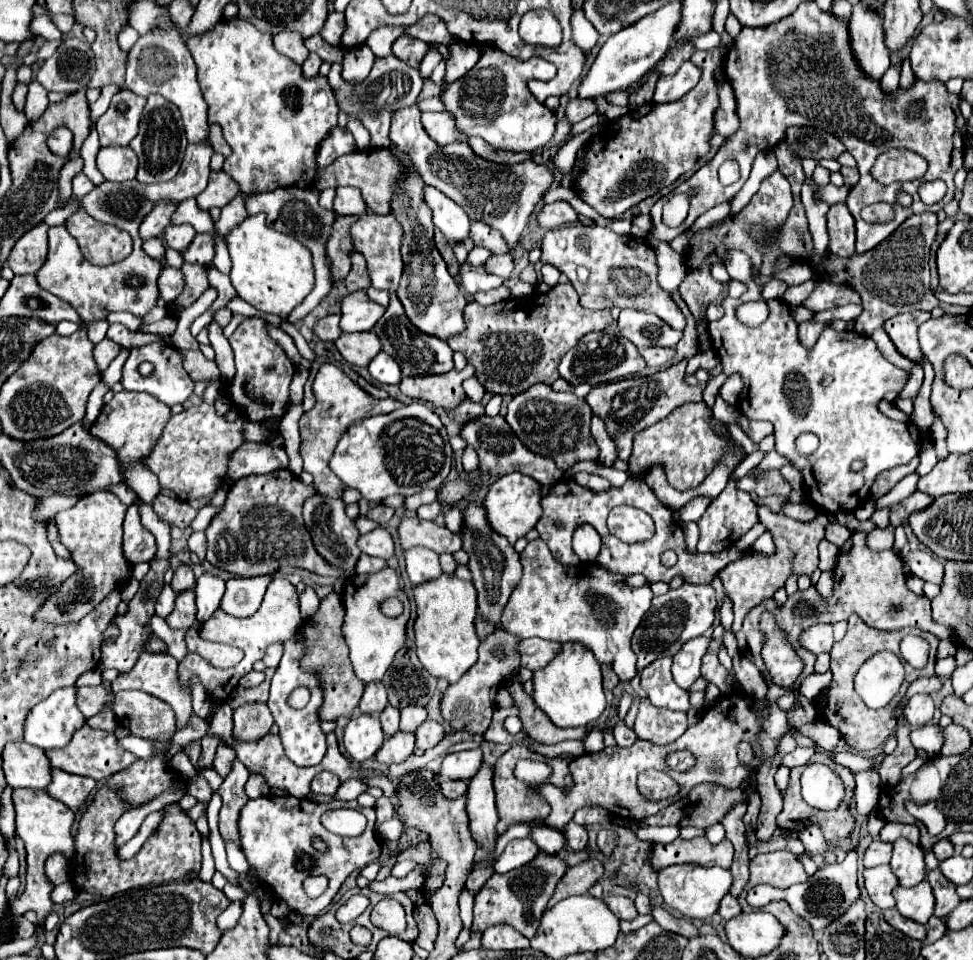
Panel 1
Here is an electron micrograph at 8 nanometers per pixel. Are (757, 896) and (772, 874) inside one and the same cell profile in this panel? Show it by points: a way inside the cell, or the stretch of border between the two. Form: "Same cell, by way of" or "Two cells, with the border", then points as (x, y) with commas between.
Two cells, with the border (755, 910), (746, 900), (747, 894), (752, 887), (760, 883), (767, 883), (775, 888), (786, 890), (789, 886), (806, 882), (810, 878)

